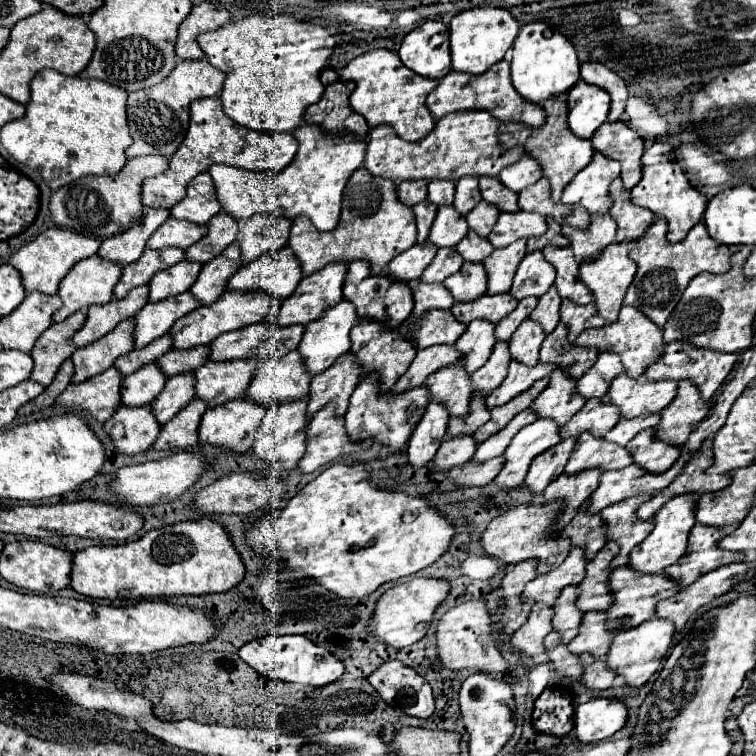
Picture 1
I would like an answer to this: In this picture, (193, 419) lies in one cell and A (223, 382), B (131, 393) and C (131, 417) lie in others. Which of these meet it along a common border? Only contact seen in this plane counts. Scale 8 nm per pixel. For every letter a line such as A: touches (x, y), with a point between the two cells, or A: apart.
A: touches (202, 400)
B: apart
C: touches (157, 436)

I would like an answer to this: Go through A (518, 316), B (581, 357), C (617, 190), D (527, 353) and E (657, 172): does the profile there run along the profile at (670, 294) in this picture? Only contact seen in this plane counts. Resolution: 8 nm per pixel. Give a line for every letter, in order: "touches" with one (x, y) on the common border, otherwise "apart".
A: apart
B: apart
C: touches (645, 230)
D: apart
E: touches (680, 239)

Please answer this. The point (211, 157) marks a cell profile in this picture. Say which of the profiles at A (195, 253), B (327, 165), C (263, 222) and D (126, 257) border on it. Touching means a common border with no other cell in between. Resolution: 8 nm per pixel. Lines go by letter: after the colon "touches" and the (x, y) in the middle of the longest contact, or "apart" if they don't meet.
A: apart
B: touches (260, 170)
C: apart
D: touches (157, 207)

